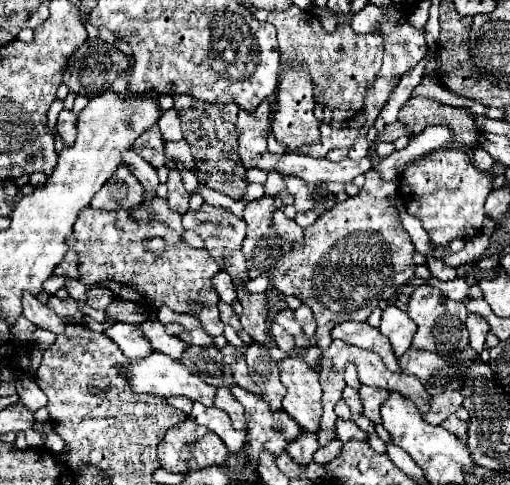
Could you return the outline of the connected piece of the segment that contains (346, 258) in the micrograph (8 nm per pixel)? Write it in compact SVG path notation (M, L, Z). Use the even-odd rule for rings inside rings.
M374 170L366 172L366 184L356 196L346 198L342 204L326 210L318 220L304 230L304 242L294 242L292 250L284 252L278 264L272 270L272 284L278 292L292 294L308 304L316 318L316 346L324 352L328 350L332 336L330 330L346 320L366 322L370 312L378 306L380 300L390 300L398 294L410 278L414 278L414 246L408 232L402 228L398 214L390 206L390 198L398 196L398 184L386 184Z

